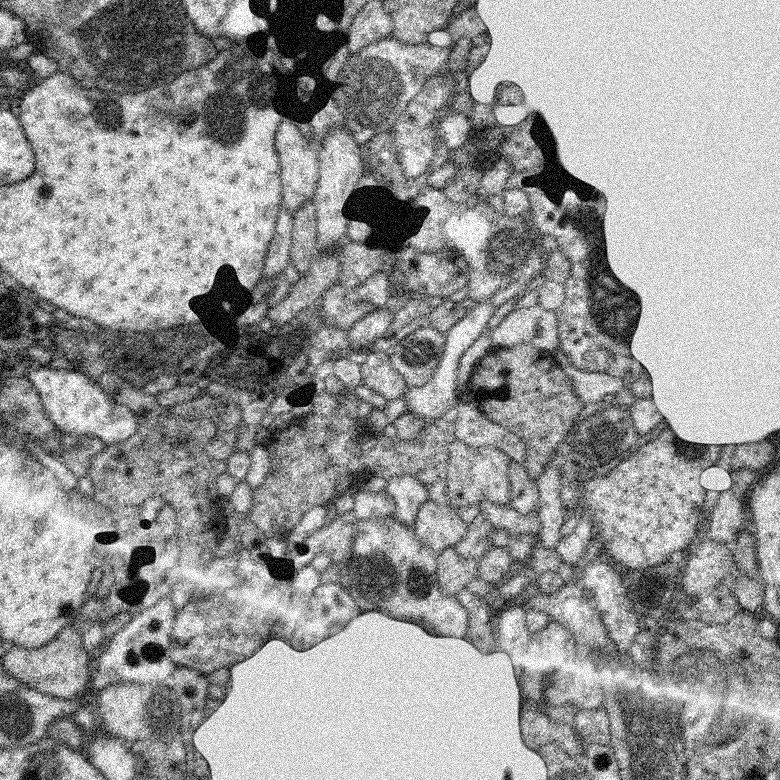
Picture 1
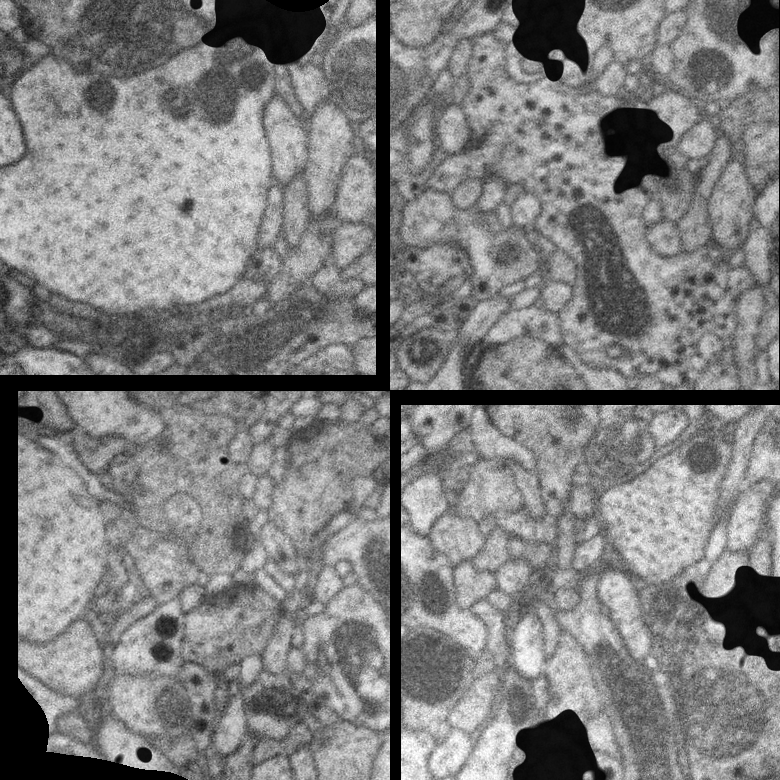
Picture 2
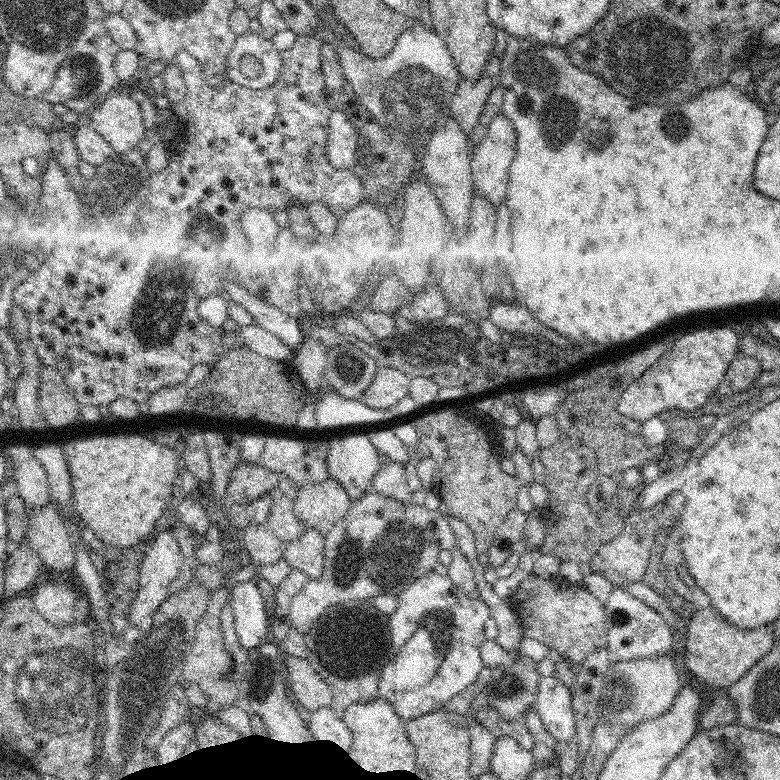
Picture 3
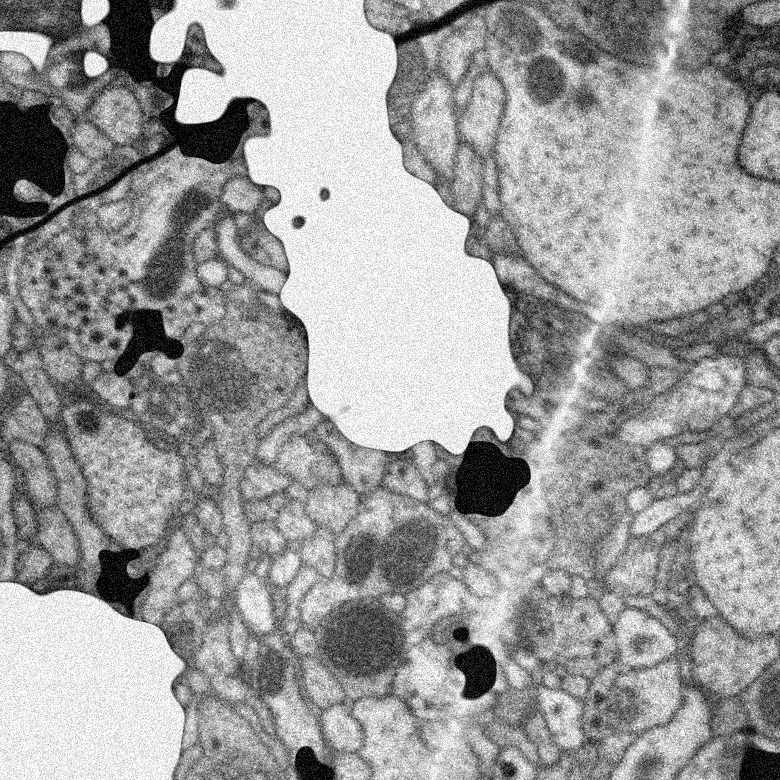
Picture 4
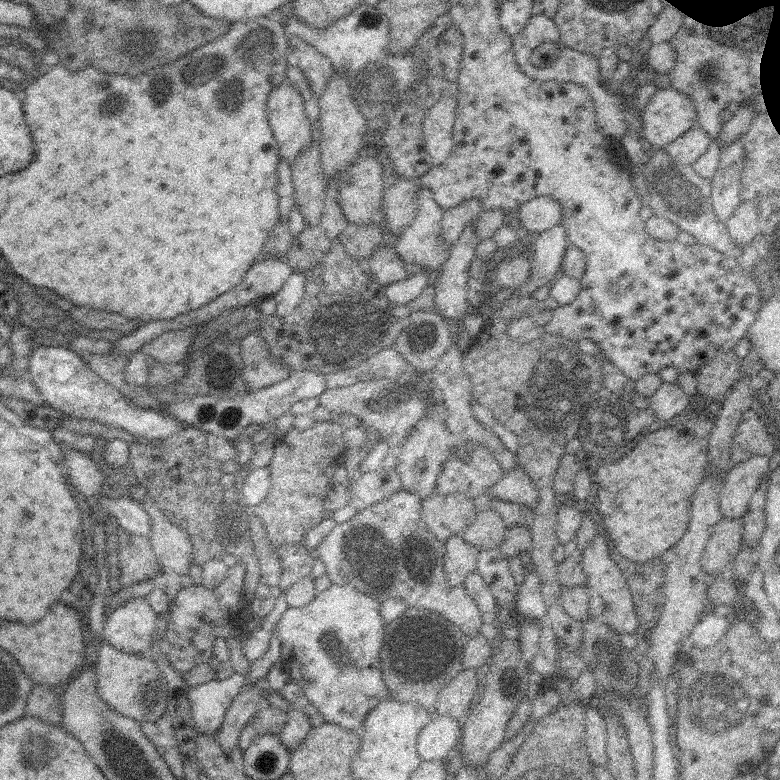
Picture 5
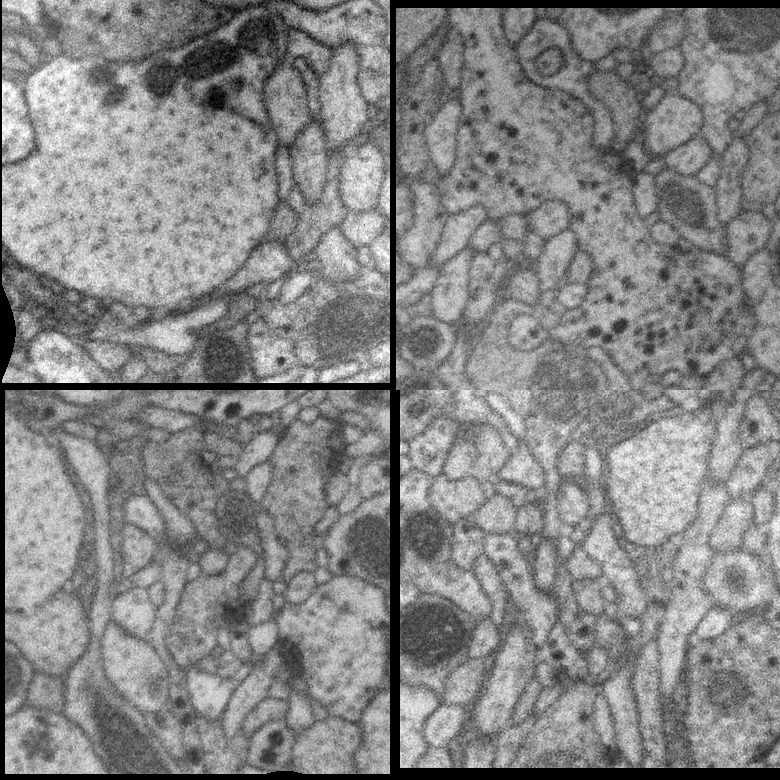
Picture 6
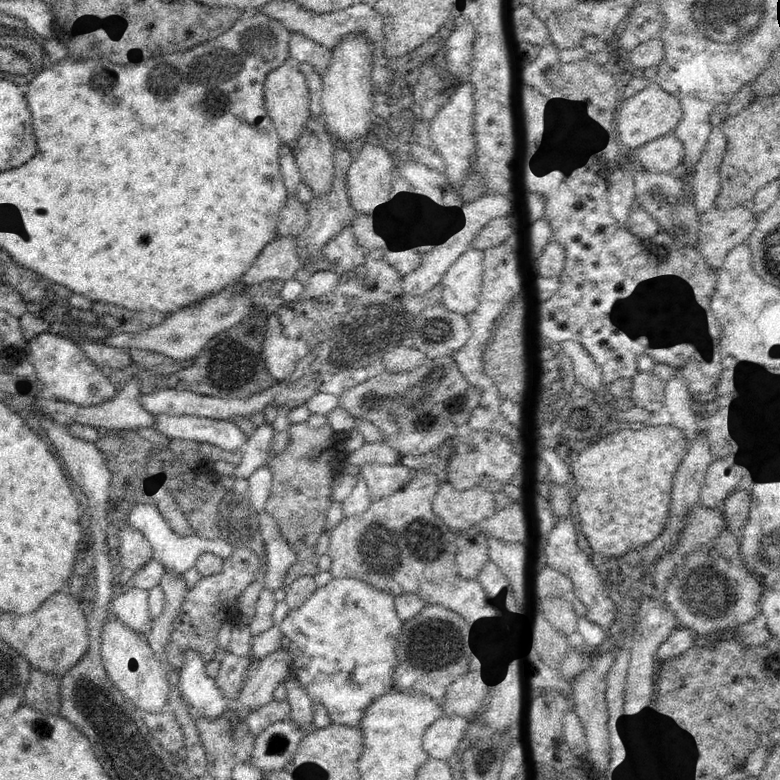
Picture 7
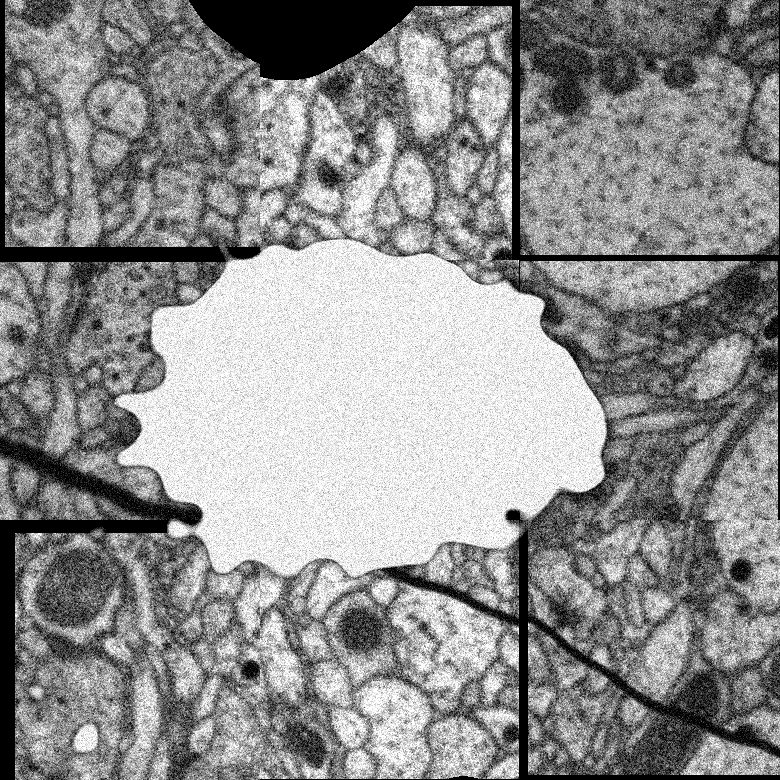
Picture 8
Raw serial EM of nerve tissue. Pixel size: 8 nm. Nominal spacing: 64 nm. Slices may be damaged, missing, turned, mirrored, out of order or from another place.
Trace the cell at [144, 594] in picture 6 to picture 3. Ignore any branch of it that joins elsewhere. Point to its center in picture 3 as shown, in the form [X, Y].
[634, 631]

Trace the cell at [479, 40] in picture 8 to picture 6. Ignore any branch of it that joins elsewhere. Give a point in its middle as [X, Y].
[319, 56]

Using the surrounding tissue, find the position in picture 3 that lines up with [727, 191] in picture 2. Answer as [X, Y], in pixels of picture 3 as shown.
[60, 197]

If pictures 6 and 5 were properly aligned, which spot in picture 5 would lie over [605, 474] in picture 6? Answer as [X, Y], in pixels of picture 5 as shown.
[596, 487]

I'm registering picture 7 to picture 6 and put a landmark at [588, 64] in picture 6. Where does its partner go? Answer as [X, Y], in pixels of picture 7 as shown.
[562, 58]

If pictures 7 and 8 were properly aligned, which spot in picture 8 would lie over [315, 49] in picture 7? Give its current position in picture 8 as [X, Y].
[460, 57]

